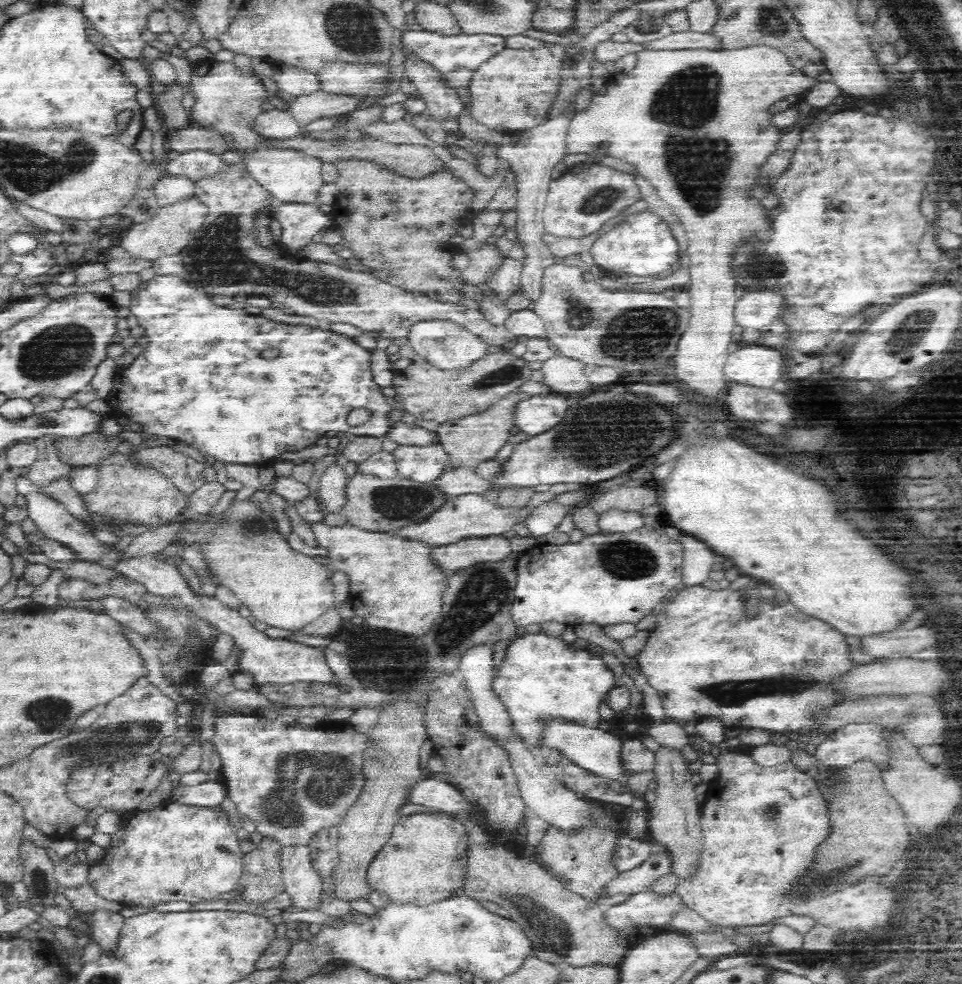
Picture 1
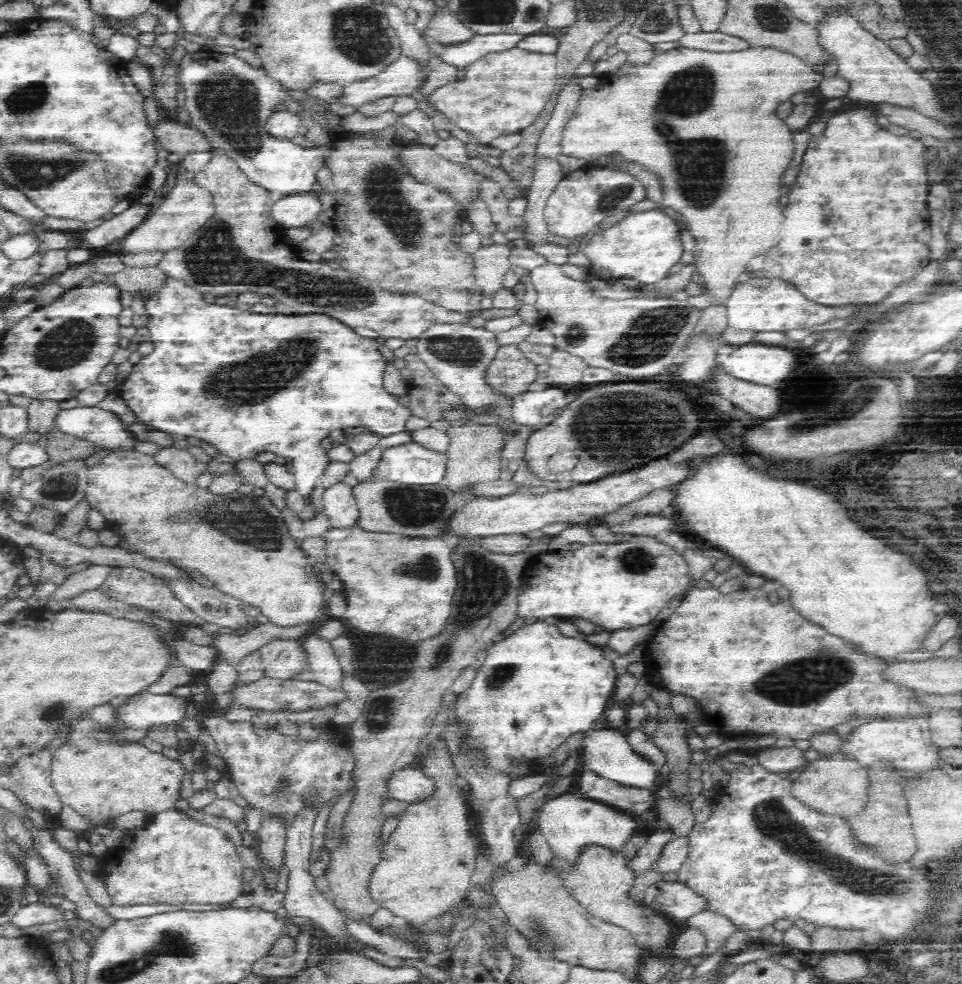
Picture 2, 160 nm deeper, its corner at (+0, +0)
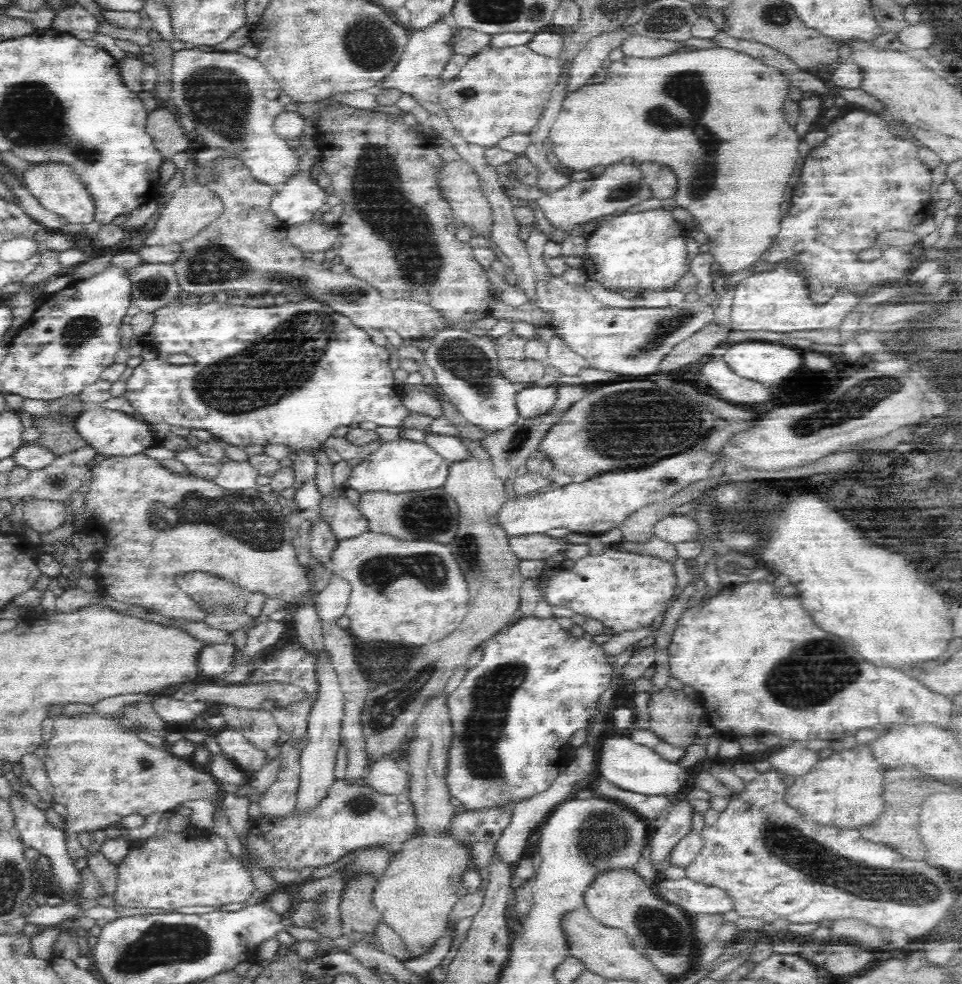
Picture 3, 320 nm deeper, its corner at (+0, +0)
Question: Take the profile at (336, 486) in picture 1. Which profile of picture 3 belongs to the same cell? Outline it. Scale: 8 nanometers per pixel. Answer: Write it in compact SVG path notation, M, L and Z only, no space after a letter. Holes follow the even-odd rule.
M336 496L328 517L329 527L337 539L352 538L368 531L368 525L359 508L345 496Z

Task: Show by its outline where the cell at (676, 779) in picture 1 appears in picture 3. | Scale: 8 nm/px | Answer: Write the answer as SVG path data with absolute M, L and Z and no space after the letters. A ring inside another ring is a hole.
M666 688L654 692L650 697L650 730L660 739L676 748L688 748L694 744L696 728L700 726L705 712L700 704L694 703L683 691L673 692Z

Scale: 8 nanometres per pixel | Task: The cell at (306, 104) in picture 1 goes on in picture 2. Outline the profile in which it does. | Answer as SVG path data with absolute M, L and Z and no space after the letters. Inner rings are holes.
M401 54L380 74L343 87L333 102L358 108L366 102L388 96L411 95L418 98L421 97L418 90L424 84L426 74L428 72L420 70L411 58Z

